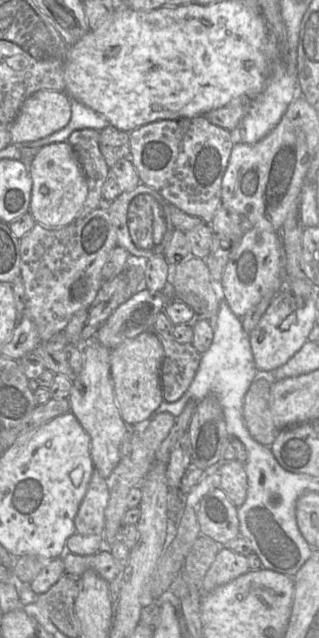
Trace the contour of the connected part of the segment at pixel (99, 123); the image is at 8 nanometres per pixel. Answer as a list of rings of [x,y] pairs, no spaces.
[[[70,98],[70,104],[71,104],[71,118],[69,123],[64,128],[39,140],[24,144],[16,144],[16,146],[18,146],[19,148],[20,147],[41,148],[47,144],[55,142],[66,142],[70,134],[75,130],[89,128],[100,131],[110,125],[105,117],[95,112],[91,108],[87,107],[86,105],[82,104],[78,100]]]

